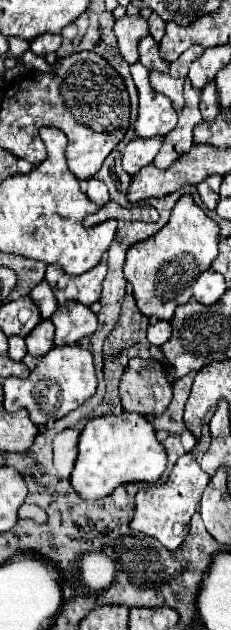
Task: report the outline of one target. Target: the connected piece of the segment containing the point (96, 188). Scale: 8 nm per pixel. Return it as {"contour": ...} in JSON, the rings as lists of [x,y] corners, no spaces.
{"contour":[[[90,178],[90,180],[88,180],[88,190],[86,190],[86,194],[88,194],[88,198],[90,198],[92,202],[96,202],[98,206],[104,206],[104,204],[110,200],[106,184],[104,184],[102,180],[98,180],[98,178]]]}

